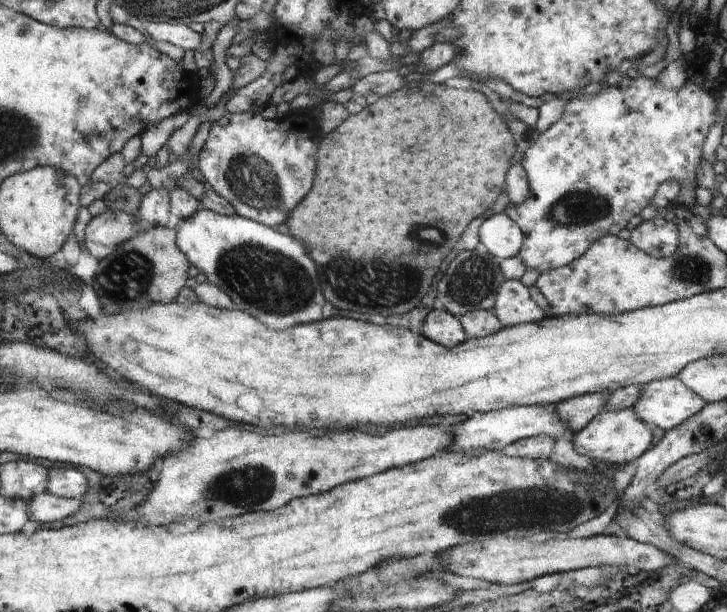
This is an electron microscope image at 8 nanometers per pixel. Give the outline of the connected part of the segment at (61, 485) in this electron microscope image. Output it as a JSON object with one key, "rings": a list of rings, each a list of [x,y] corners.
{"rings":[[[54,468],[50,470],[47,492],[66,499],[81,499],[88,488],[88,476],[78,468]]]}

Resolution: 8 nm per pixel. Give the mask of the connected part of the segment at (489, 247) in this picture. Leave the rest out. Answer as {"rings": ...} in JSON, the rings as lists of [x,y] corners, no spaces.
{"rings":[[[494,213],[482,222],[479,242],[484,244],[488,255],[500,260],[516,257],[524,245],[520,226],[504,213]]]}

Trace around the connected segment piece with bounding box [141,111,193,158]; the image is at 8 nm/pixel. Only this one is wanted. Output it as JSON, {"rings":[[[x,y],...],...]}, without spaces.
{"rings":[[[180,112],[172,118],[164,118],[158,126],[152,126],[148,134],[141,135],[141,150],[149,157],[162,157],[166,142],[170,137],[193,118],[192,112]]]}

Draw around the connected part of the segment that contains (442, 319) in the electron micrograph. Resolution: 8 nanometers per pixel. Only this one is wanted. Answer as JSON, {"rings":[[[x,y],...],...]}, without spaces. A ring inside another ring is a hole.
{"rings":[[[432,310],[426,316],[423,336],[449,349],[455,349],[468,340],[460,320],[445,310]]]}

